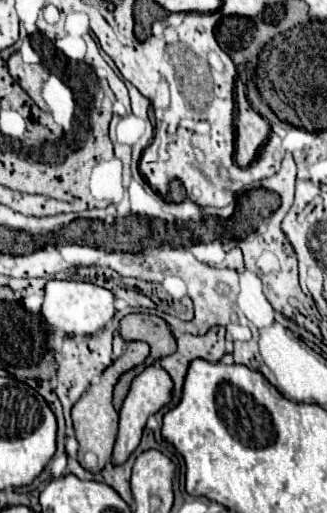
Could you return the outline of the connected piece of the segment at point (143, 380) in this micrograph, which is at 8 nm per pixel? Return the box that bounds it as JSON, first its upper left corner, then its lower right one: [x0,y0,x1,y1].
[112,363,172,465]

